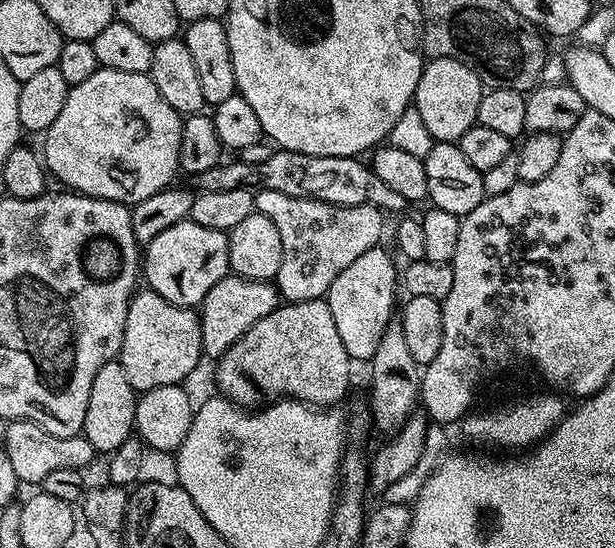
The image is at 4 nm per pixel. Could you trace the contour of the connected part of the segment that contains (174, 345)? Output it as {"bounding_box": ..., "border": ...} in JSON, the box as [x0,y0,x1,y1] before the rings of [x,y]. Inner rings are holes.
{"bounding_box":[119,290,205,394],"border":[[[152,290],[134,291],[129,300],[127,322],[123,326],[123,342],[119,359],[127,370],[127,382],[140,394],[155,386],[181,384],[203,360],[205,336],[201,332],[201,317],[193,308],[167,302]]]}

